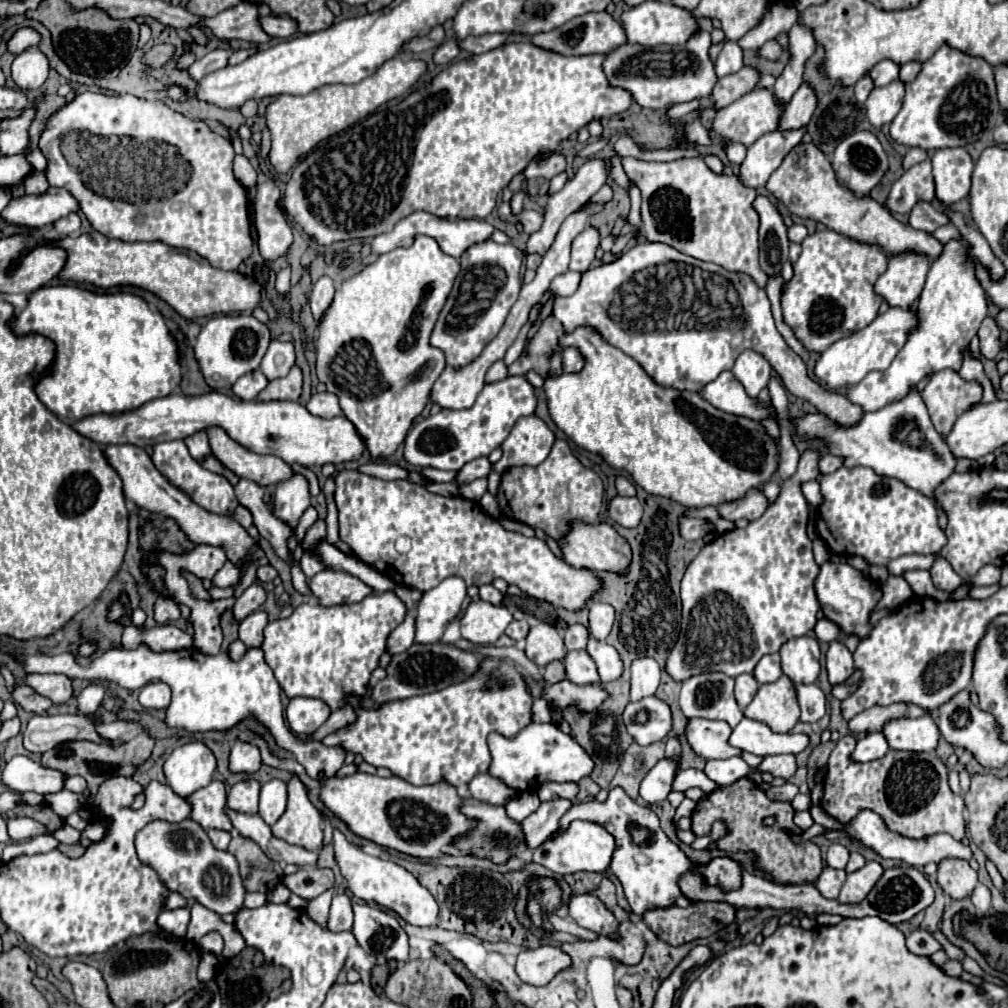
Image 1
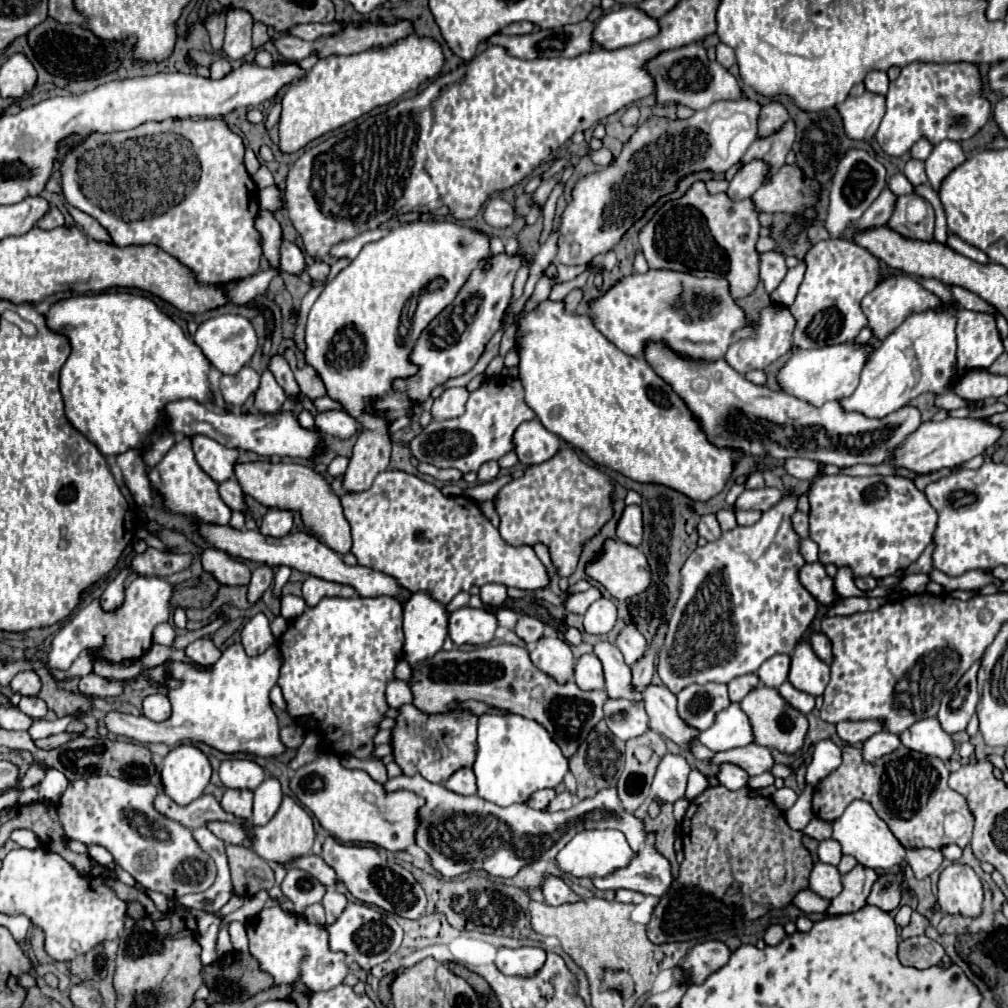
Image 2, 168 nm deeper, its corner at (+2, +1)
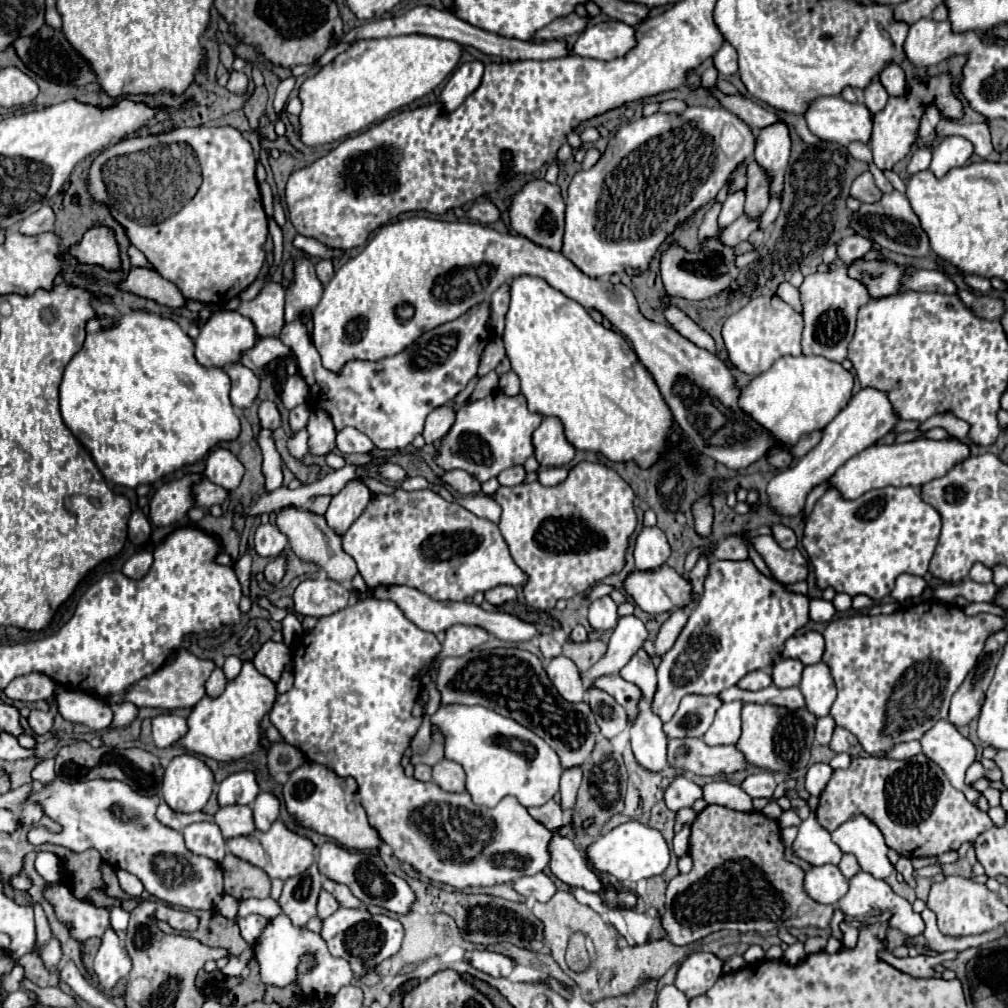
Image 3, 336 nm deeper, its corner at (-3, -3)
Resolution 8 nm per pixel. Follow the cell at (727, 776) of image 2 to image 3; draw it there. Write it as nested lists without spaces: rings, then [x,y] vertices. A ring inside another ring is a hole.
[[[757,772],[745,778],[745,782],[741,784],[741,788],[751,796],[751,798],[771,798],[775,788],[777,788],[777,780],[771,772]]]

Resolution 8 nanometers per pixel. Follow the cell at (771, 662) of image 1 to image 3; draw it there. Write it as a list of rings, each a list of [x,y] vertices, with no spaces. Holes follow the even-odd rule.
[[[781,660],[779,664],[773,666],[773,684],[779,688],[787,688],[787,686],[799,686],[801,682],[801,672],[803,672],[805,664],[797,662],[797,660]]]

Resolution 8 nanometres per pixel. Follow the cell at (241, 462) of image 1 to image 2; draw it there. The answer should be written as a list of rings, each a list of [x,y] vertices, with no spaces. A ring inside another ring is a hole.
[[[278,460],[270,462],[246,462],[236,464],[236,480],[240,482],[244,494],[252,496],[254,500],[262,502],[264,506],[278,506],[288,508],[302,514],[304,524],[314,532],[326,546],[330,546],[338,554],[350,552],[352,538],[350,538],[350,524],[344,518],[344,510],[340,498],[334,494],[330,484],[324,480],[322,474],[304,466],[304,464],[286,464]]]

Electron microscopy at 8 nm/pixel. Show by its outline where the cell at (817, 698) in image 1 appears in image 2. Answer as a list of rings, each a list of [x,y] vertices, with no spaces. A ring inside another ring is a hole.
[[[784,682],[784,684],[778,688],[778,692],[780,692],[796,710],[800,710],[802,714],[810,714],[810,712],[814,710],[816,698],[812,698],[810,694],[804,694],[802,690],[796,690],[790,682]]]

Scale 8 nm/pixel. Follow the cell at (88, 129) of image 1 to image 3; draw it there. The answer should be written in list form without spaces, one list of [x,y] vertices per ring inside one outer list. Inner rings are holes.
[[[199,126],[199,128],[177,128],[171,130],[167,134],[159,134],[159,136],[143,136],[143,138],[131,138],[131,140],[123,140],[111,148],[107,148],[105,152],[101,152],[89,172],[89,186],[91,186],[91,194],[95,200],[109,204],[111,214],[127,228],[127,234],[133,242],[133,246],[137,246],[147,258],[149,262],[155,266],[155,270],[169,282],[173,282],[181,294],[187,300],[199,300],[203,304],[225,304],[231,298],[239,296],[261,272],[261,266],[265,262],[265,250],[263,244],[267,240],[267,216],[261,208],[261,196],[257,192],[257,180],[255,180],[255,156],[253,156],[253,148],[251,144],[241,136],[239,130],[235,128],[209,128],[209,126]]]

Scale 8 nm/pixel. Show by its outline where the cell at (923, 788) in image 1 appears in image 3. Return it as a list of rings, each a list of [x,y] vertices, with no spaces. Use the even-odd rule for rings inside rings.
[[[925,754],[911,760],[853,758],[847,770],[835,770],[819,800],[819,824],[833,832],[859,814],[877,824],[885,844],[905,858],[939,856],[957,850],[963,842],[975,842],[979,834],[993,826],[989,814],[977,810],[961,790],[953,788],[943,770]]]

